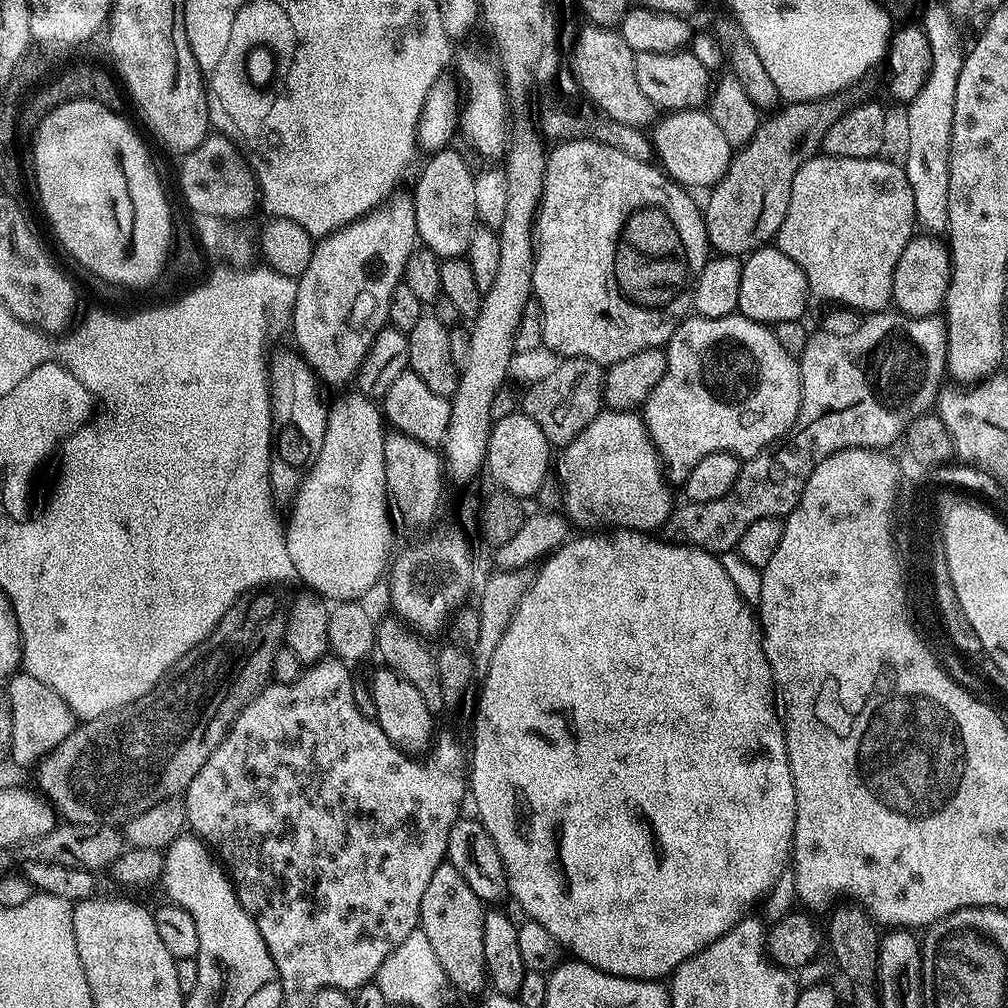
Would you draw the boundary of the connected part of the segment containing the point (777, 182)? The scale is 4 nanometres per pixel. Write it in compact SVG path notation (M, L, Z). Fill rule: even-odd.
M837 94L821 100L785 103L769 115L773 115L769 120L767 117L760 123L751 142L733 155L724 177L707 193L708 205L702 208L708 243L717 253L744 258L775 237L790 206L794 174L821 151L826 130L846 110L844 98Z

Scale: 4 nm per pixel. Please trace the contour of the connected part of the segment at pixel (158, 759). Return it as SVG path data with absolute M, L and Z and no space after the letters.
M264 594L233 604L216 629L146 695L105 716L83 721L66 742L40 761L39 791L67 823L120 826L158 802L179 797L194 782L194 774L206 766L206 758L223 742L237 714L269 683L274 654L282 647L285 613L274 597L260 595Z

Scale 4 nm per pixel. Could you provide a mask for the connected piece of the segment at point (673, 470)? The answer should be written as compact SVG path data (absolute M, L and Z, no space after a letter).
M692 314L674 330L674 334L666 345L666 355L668 357L666 374L662 374L662 382L658 382L658 386L654 386L654 390L648 396L648 401L642 405L642 419L645 427L648 428L648 437L652 440L653 447L656 448L656 455L660 458L663 475L669 485L683 485L690 470L694 470L694 466L698 466L698 462L702 462L702 458L706 458L706 454L733 452L741 458L761 455L765 450L771 449L777 440L782 439L798 418L801 389L800 366L797 357L786 354L786 350L778 343L775 331L767 324L759 324L757 320L751 320L739 314L733 314L726 318L706 318Z

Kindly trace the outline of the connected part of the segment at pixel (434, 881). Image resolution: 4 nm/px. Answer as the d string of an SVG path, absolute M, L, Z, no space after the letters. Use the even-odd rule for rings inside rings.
M449 862L440 864L430 878L420 907L420 930L426 934L442 966L445 979L464 994L478 994L487 987L484 958L486 908L466 880Z

